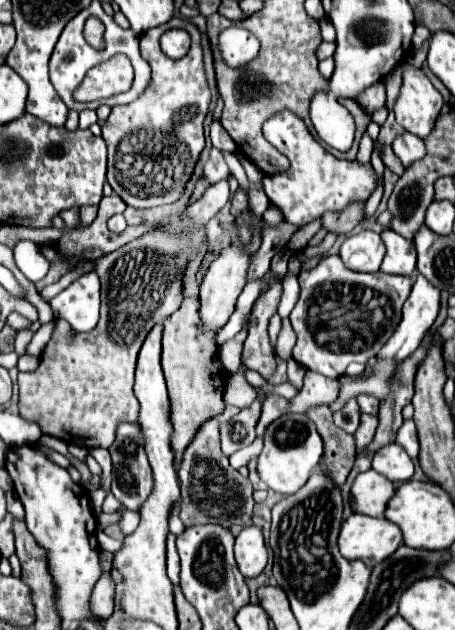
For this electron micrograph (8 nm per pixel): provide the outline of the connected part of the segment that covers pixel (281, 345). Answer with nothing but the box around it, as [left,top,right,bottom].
[275,318,295,360]

